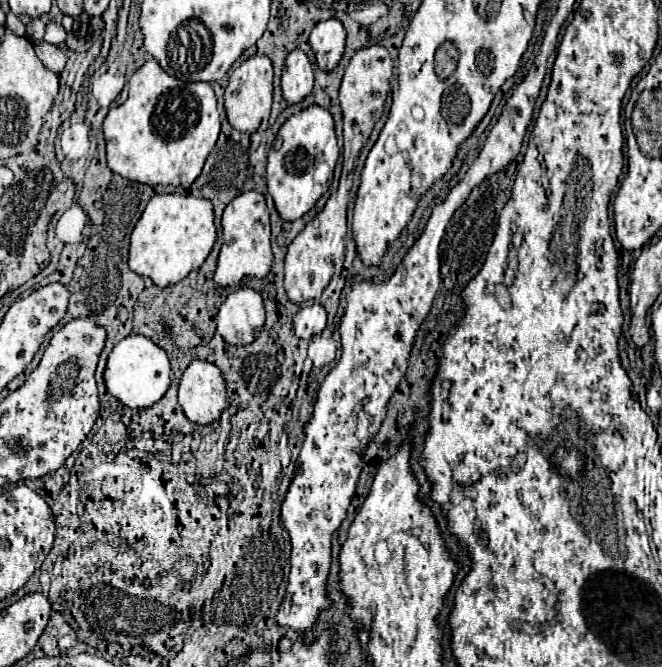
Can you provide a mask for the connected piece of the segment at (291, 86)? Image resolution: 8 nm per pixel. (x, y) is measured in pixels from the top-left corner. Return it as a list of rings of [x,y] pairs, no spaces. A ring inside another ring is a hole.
[[[293,49],[281,73],[283,97],[289,103],[299,103],[313,89],[313,65],[301,49]]]

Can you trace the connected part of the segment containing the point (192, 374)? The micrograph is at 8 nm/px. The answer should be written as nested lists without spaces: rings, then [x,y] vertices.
[[[193,359],[181,375],[179,405],[187,419],[207,425],[225,409],[225,379],[215,363]]]

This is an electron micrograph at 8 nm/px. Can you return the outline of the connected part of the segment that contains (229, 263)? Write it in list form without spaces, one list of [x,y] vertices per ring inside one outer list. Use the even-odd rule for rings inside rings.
[[[247,191],[237,195],[223,211],[223,245],[217,261],[215,283],[219,287],[235,285],[243,277],[265,277],[271,269],[271,227],[269,227],[269,209],[265,197],[259,191]]]

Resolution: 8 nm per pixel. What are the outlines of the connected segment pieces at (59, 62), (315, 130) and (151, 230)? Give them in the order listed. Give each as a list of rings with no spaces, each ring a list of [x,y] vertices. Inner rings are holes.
[[[33,41],[33,49],[35,49],[37,57],[43,61],[43,65],[47,69],[51,69],[53,73],[61,73],[63,71],[67,59],[55,45],[49,45],[45,41]]]
[[[309,105],[307,109],[291,115],[283,123],[269,149],[269,163],[265,175],[269,195],[273,197],[281,219],[295,221],[303,217],[317,203],[317,199],[329,189],[337,157],[339,157],[339,145],[335,137],[333,117],[325,107]],[[321,165],[327,165],[329,171],[321,173],[319,171]]]
[[[153,195],[141,219],[131,233],[129,267],[159,287],[179,283],[191,271],[199,269],[217,241],[213,223],[213,205],[205,197],[193,195]]]

